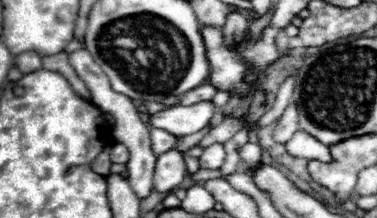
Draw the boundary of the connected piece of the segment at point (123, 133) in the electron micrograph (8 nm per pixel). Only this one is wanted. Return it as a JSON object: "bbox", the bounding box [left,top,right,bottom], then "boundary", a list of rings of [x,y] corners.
{"bbox":[70,50,156,198],"boundary":[[[76,50],[70,54],[70,66],[76,70],[78,78],[86,84],[86,88],[92,94],[92,104],[98,106],[104,114],[110,114],[114,118],[114,136],[118,142],[122,142],[128,150],[130,150],[130,160],[128,160],[128,182],[132,184],[132,190],[140,196],[146,198],[152,192],[152,172],[154,172],[154,164],[156,164],[156,156],[150,148],[150,140],[148,140],[148,124],[144,124],[144,120],[140,118],[140,112],[136,110],[134,102],[128,96],[120,96],[118,92],[112,90],[112,86],[108,84],[108,78],[104,76],[102,68],[92,60],[92,54],[88,50]]]}

